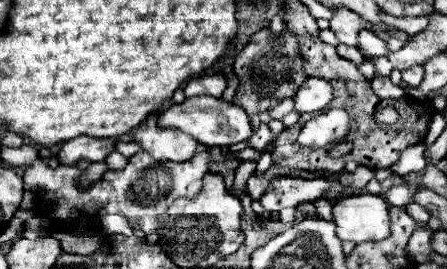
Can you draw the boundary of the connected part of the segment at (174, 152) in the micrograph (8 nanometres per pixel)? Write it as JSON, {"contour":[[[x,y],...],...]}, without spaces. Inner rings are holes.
{"contour":[[[165,108],[158,110],[156,114],[150,114],[136,128],[136,132],[134,132],[136,142],[152,158],[158,158],[158,160],[174,160],[174,162],[192,160],[202,150],[200,144],[192,136],[184,134],[182,130],[158,127],[158,114]]]}

